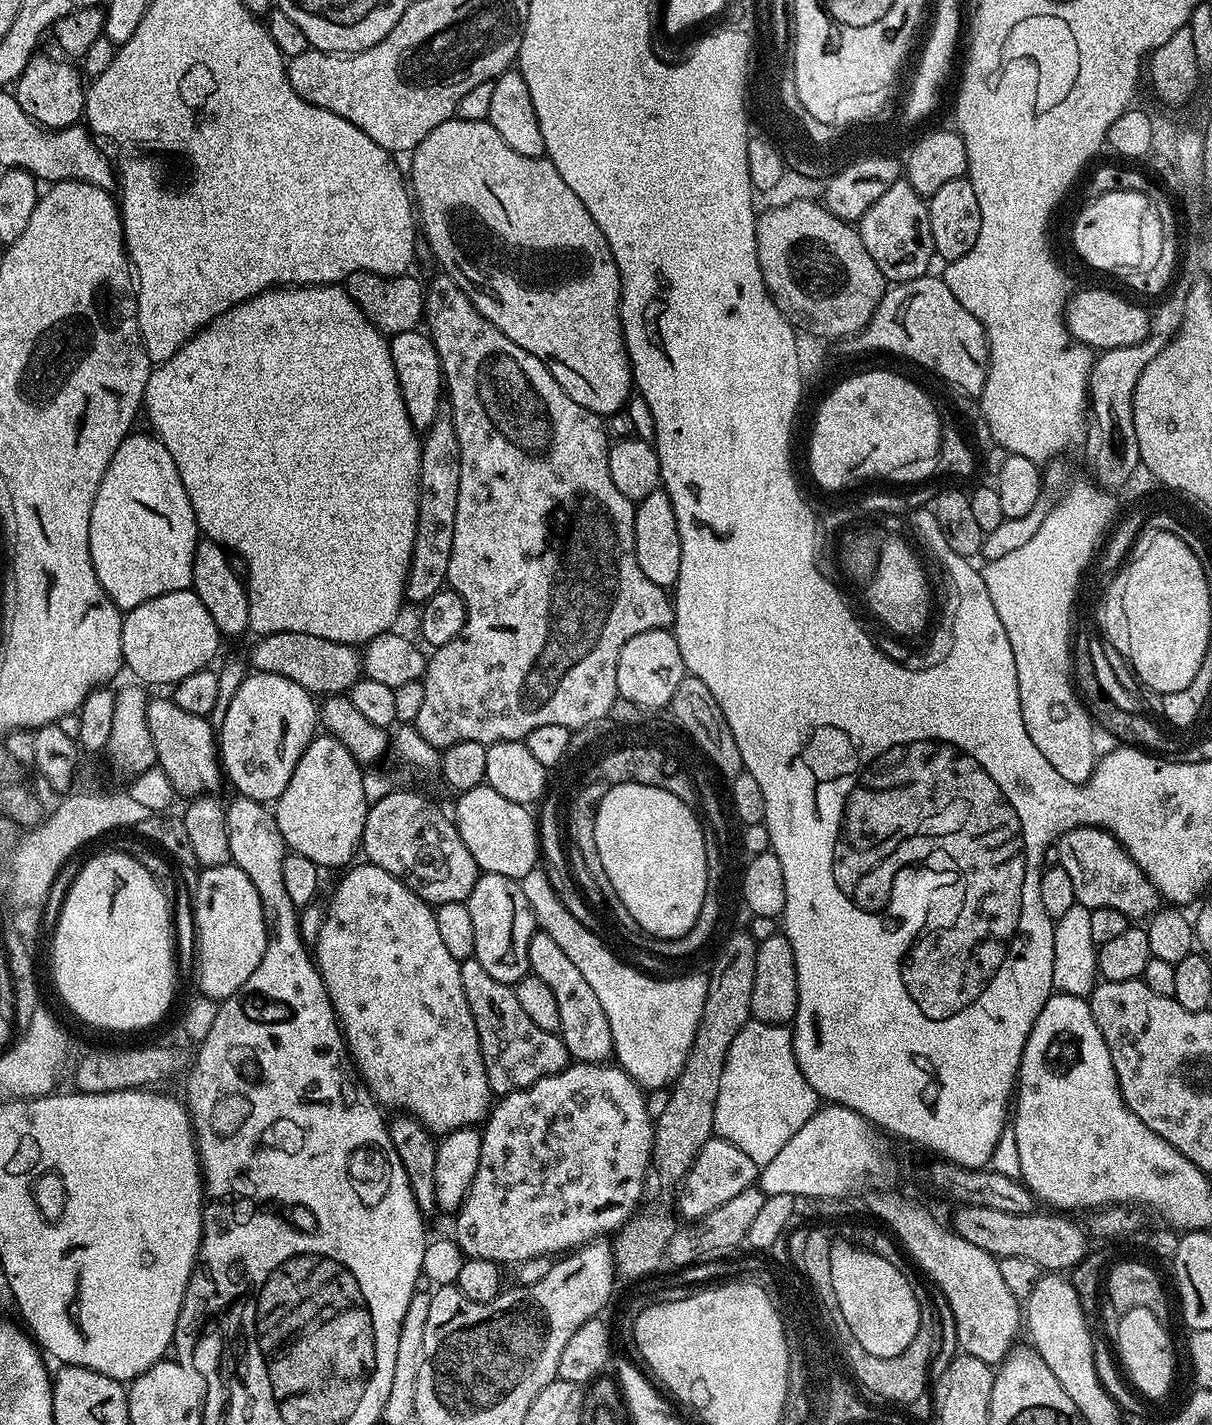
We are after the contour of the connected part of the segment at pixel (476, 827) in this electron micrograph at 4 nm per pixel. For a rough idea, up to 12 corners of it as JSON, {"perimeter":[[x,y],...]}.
{"perimeter":[[487,783],[459,793],[456,829],[481,873],[521,881],[538,824]]}

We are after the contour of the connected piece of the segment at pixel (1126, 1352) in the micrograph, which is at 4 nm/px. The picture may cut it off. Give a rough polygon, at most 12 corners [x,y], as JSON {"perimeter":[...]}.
{"perimeter":[[1145,1308],[1119,1318],[1114,1348],[1141,1397],[1172,1384],[1172,1340]]}

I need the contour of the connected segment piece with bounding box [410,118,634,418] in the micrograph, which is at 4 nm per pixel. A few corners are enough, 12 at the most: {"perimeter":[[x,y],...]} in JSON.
{"perimeter":[[453,118],[411,153],[443,275],[601,418],[618,266],[546,158]]}

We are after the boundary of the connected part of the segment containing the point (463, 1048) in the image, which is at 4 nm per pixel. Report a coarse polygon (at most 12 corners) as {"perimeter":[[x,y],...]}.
{"perimeter":[[367,862],[314,962],[372,1099],[433,1134],[494,1093],[435,911]]}

